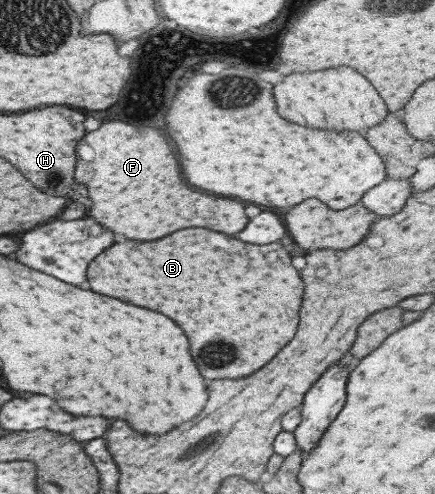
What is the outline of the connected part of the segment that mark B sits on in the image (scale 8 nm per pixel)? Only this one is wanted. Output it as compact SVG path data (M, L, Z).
M184 228L154 242L112 244L96 256L86 270L92 292L120 298L172 318L190 342L190 354L204 378L244 378L262 368L296 332L302 280L290 264L288 252L272 242L266 246L242 244L206 228Z

